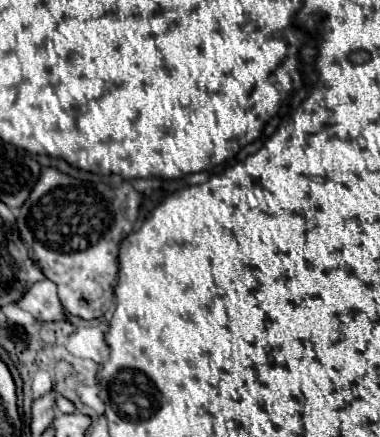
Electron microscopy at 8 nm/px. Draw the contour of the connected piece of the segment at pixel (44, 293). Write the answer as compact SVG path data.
M45 279L35 283L19 301L17 305L37 317L39 321L67 321L65 307L57 295L57 287L53 281Z

